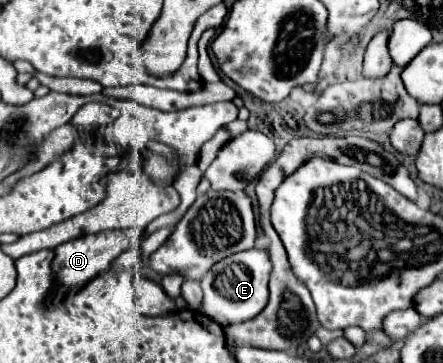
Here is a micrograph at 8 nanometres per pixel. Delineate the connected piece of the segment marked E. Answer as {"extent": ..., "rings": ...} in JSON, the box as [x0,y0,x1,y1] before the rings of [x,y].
{"extent":[199,249,273,327],"rings":[[[249,249],[249,251],[235,253],[231,257],[225,257],[223,261],[215,263],[201,279],[203,303],[199,311],[215,319],[223,327],[229,323],[239,323],[255,317],[257,313],[263,311],[263,307],[269,301],[267,283],[269,283],[271,269],[273,265],[269,261],[269,253],[263,249]]]}

